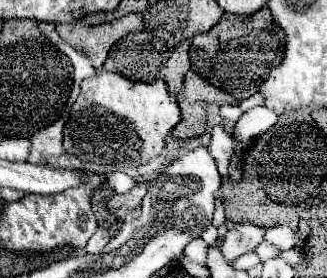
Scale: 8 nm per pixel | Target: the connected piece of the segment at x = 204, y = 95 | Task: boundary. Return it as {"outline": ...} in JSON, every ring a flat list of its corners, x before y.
{"outline":[[192,69,188,71,184,87,176,95,176,99,178,105,182,107,182,121,174,127,172,134,179,139,192,139,204,133,207,122,206,111,210,105,220,107,224,103,236,103,232,95,200,79]]}

